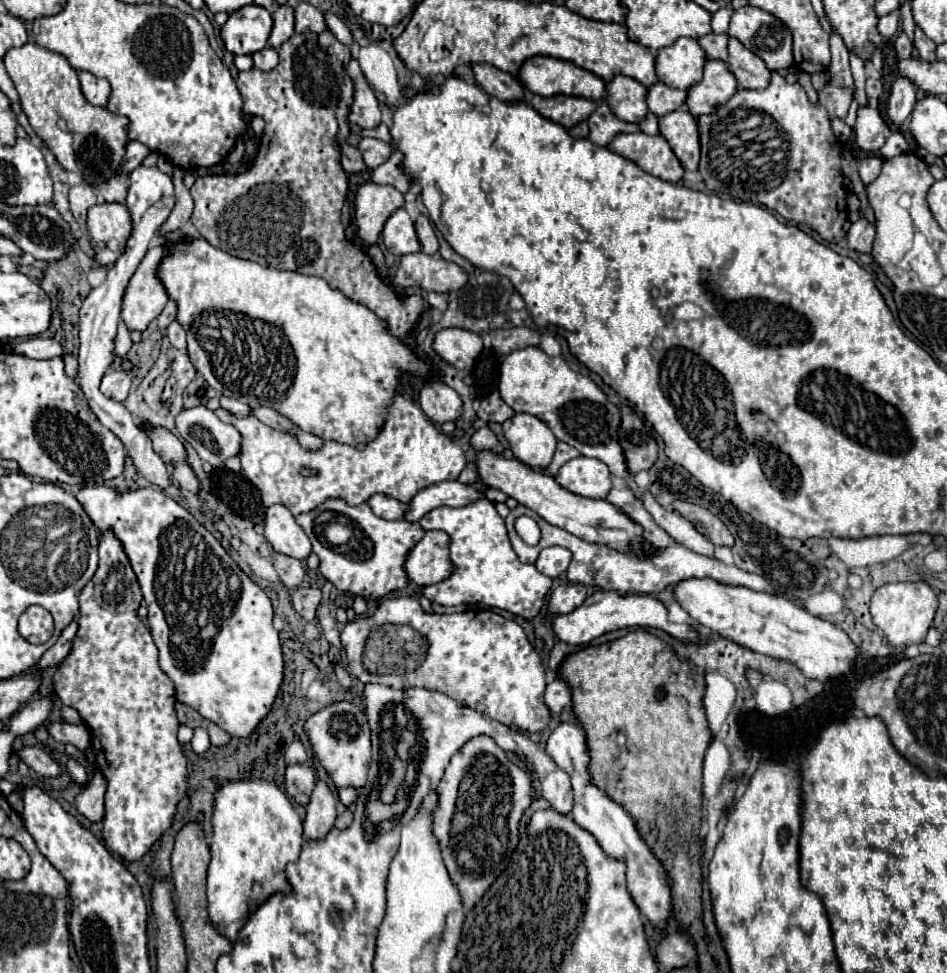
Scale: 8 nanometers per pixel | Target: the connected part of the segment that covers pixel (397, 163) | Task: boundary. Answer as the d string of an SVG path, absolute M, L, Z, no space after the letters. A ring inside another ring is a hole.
M393 151L391 157L379 165L375 171L371 171L371 183L377 185L391 185L399 193L407 193L411 189L411 181L401 173L401 153Z

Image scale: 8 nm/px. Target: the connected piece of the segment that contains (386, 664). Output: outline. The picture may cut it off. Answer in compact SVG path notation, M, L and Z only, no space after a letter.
M389 597L377 605L373 615L357 615L341 631L347 669L361 683L379 683L393 689L427 687L441 691L471 709L483 711L495 721L527 733L543 731L551 721L551 711L543 701L545 669L525 631L495 611L465 611L457 615L427 615L415 597Z

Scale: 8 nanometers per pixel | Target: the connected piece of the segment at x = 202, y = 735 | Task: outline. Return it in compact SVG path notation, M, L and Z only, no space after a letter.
M201 727L195 729L195 735L193 735L193 739L191 739L191 747L193 747L195 753L205 753L205 751L211 747L209 735L207 735L205 729L201 729Z

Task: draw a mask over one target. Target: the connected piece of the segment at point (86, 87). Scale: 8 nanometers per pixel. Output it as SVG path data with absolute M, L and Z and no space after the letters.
M79 71L79 83L81 83L81 91L83 91L85 99L91 105L99 105L99 107L107 105L107 99L109 99L109 81L99 79L99 77L91 75L89 71Z

